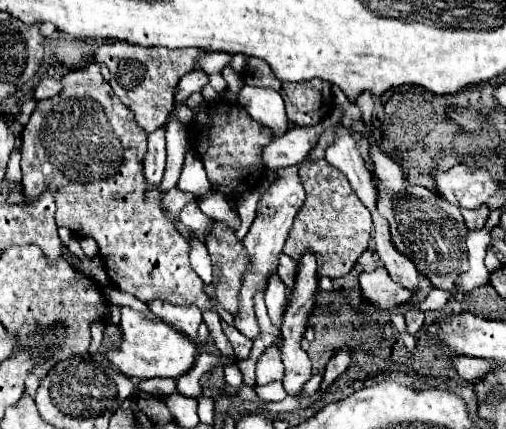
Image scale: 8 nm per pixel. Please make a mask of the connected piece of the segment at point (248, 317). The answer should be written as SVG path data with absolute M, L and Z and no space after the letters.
M288 166L288 168L282 168L282 170L276 170L276 182L274 186L270 186L270 190L266 190L266 196L260 198L258 202L258 210L256 212L256 218L254 224L250 227L248 233L242 240L246 252L250 254L252 258L252 266L248 268L246 272L246 278L244 278L244 286L240 290L240 314L234 318L234 326L236 330L240 330L244 336L248 338L256 338L258 336L258 322L254 318L254 310L252 310L252 298L256 294L256 290L264 290L266 288L266 282L268 282L268 274L270 270L278 265L278 256L282 252L282 246L288 238L288 232L290 232L290 226L294 222L294 216L298 214L300 206L304 204L304 186L300 182L300 176L298 176L298 166Z

